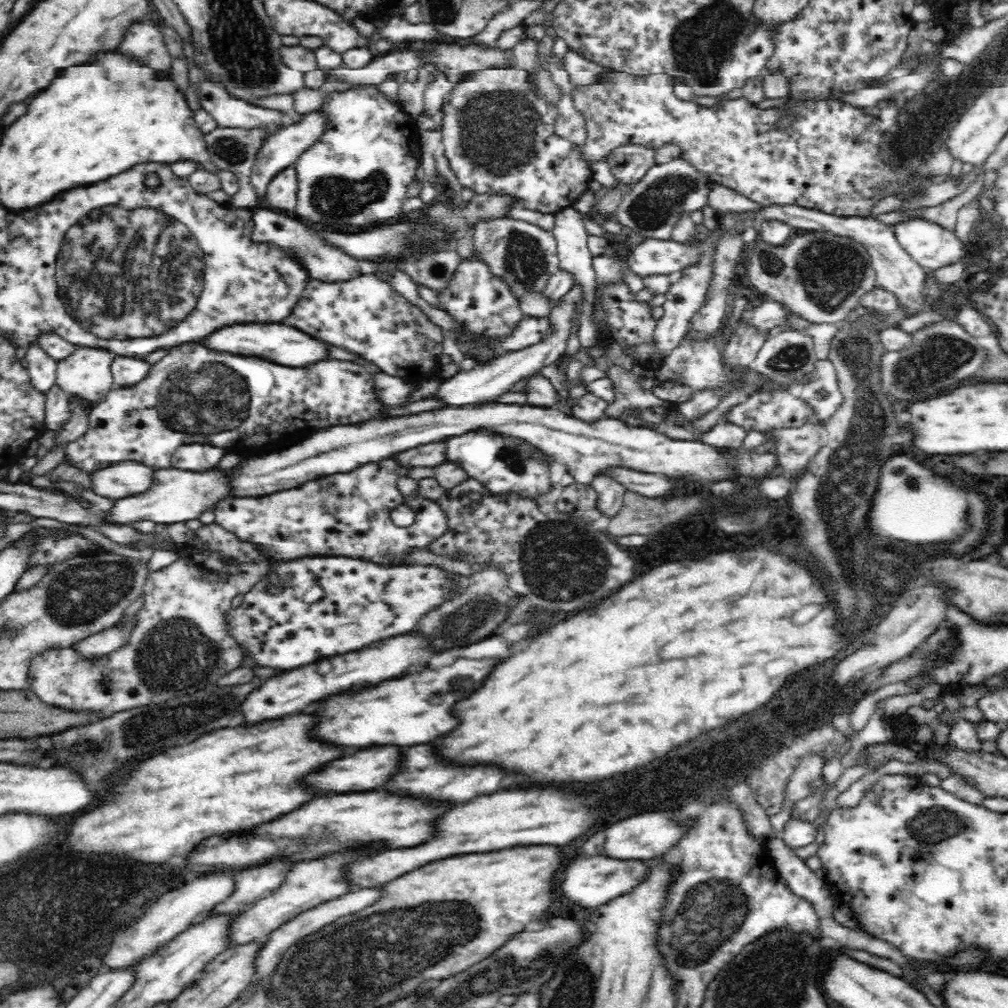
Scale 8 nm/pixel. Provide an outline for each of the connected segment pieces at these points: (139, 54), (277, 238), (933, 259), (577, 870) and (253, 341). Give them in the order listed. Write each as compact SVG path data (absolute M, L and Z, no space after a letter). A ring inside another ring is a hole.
M152 17L126 28L117 50L156 71L166 71L173 64L173 57L164 44L161 29L154 24Z
M255 207L252 210L252 220L255 224L253 240L278 244L282 250L293 254L305 266L310 278L330 283L332 281L346 281L365 274L359 267L358 259L343 253L342 250L332 247L330 244L326 244L326 241L320 238L316 231L312 231L312 228L268 209Z
M908 219L899 222L893 229L901 247L920 267L933 273L943 266L963 262L971 246L960 241L954 231L942 228L940 225L924 219Z
M606 856L576 858L566 866L558 890L568 900L592 908L594 904L602 904L602 900L618 898L638 888L638 882L642 884L646 880L646 872L649 872L649 866L645 866L641 860L606 860Z
M284 323L226 325L226 328L213 332L210 338L206 338L202 344L210 346L214 350L243 355L244 357L258 357L291 367L309 367L310 364L318 361L331 359L329 358L329 349L325 342L311 337L292 325L284 325Z

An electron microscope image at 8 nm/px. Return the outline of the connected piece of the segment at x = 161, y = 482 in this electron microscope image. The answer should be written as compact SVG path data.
M156 469L152 474L152 484L143 493L130 495L114 502L110 512L102 515L104 525L130 525L141 520L151 520L156 524L169 525L198 518L204 510L214 506L230 491L228 474L218 470L208 472L187 472L186 470Z

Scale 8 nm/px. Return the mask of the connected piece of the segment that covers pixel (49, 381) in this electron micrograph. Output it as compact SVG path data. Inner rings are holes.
M30 345L25 357L26 370L31 378L31 383L40 392L45 393L56 385L57 362L48 356L38 346Z

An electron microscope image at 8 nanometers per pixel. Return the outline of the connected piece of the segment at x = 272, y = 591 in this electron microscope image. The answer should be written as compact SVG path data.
M347 556L335 557L302 557L296 560L271 562L268 577L264 577L257 582L246 594L242 604L236 610L229 610L227 620L229 621L229 633L236 639L244 652L252 654L256 664L262 667L279 668L280 670L292 670L298 667L316 663L322 659L328 659L333 656L342 655L356 649L364 648L366 645L372 644L374 641L384 640L393 636L403 635L412 632L418 621L426 614L426 612L438 608L446 600L452 600L454 596L458 596L462 592L461 586L455 578L454 573L447 572L443 568L434 565L400 565L391 567L382 567L382 565L374 564L372 561L365 561Z

